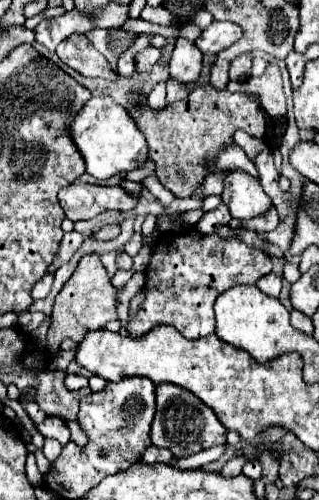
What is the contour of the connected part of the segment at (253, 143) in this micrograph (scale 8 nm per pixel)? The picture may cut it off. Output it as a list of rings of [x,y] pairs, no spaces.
[[[240,129],[235,131],[233,140],[235,144],[245,151],[251,161],[254,161],[258,153],[261,153],[264,148],[266,149],[266,145],[262,140],[252,137]]]

